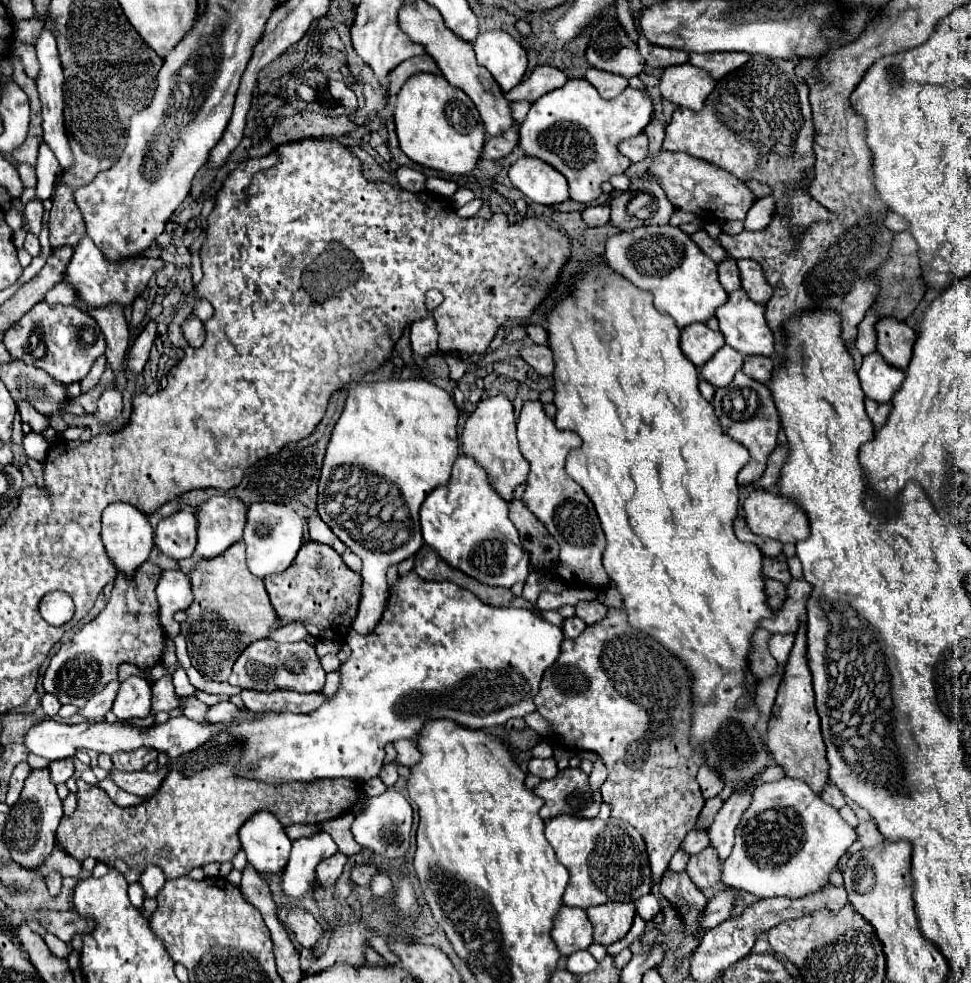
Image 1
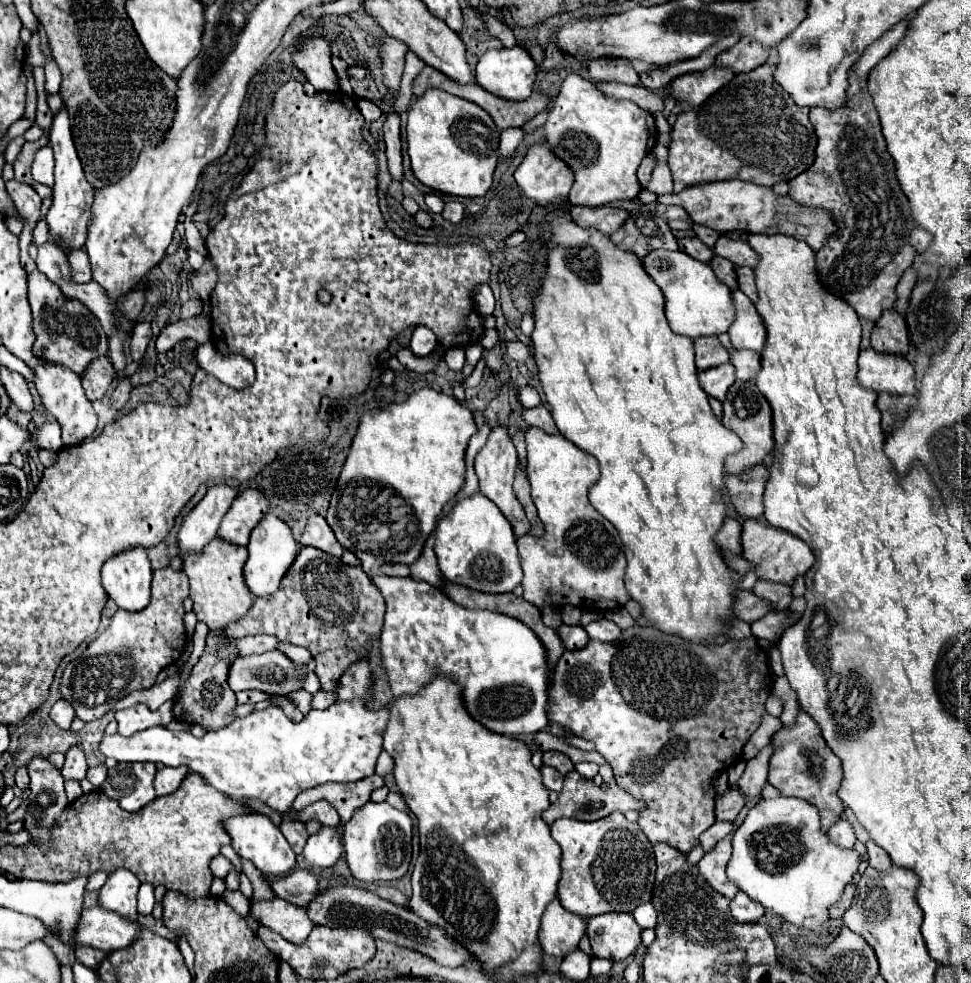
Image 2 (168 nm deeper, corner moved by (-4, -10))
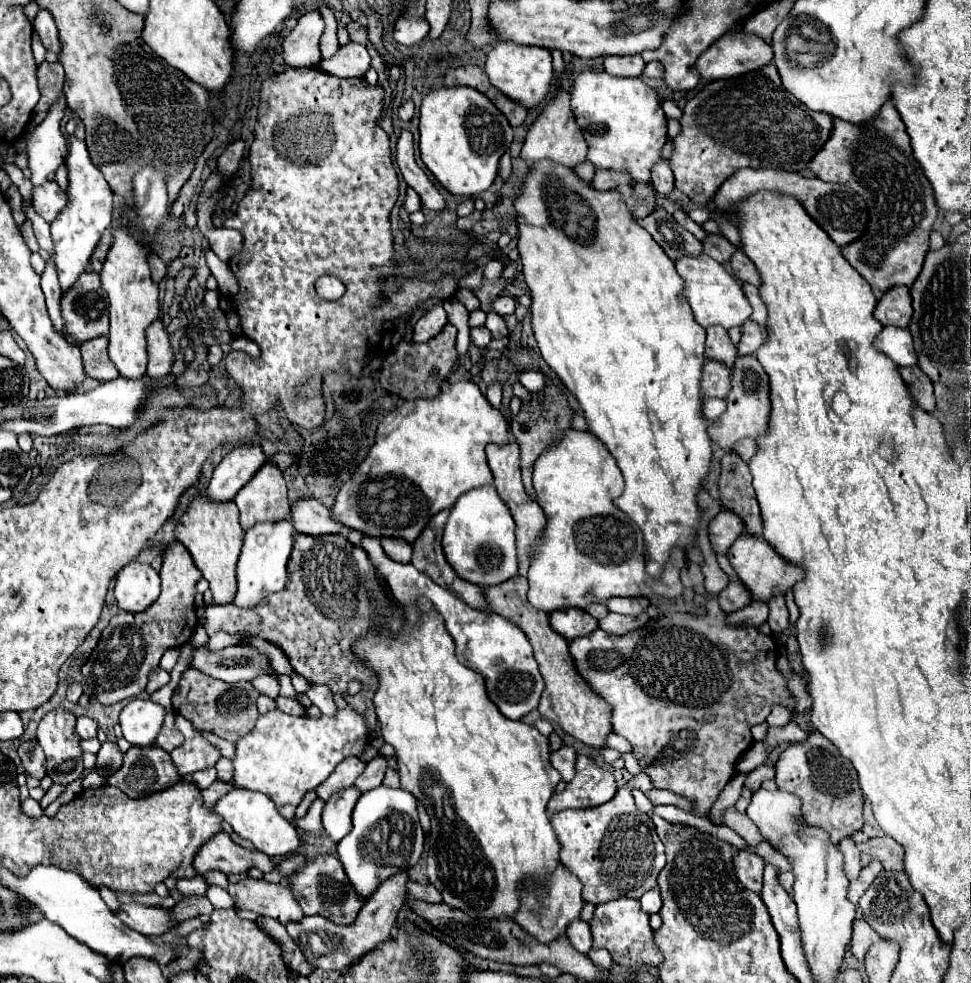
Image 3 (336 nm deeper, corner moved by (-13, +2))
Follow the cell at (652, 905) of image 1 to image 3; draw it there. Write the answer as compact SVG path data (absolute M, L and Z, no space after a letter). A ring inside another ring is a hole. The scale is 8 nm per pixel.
M657 887L647 891L639 901L641 901L641 907L645 909L645 913L649 913L649 915L659 913L659 909L661 909L661 895L659 895Z

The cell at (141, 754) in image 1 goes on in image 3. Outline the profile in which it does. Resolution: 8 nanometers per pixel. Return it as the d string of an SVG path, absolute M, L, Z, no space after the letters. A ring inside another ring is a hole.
M131 747L125 753L123 767L107 779L109 785L119 787L131 799L141 799L151 793L165 791L181 781L175 765L171 765L171 755L161 747Z

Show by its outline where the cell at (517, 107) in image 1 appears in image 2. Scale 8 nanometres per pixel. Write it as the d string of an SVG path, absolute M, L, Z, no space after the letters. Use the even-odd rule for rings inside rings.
M508 127L500 133L500 155L502 157L510 157L514 153L514 149L518 147L518 143L522 141L524 133L518 127Z

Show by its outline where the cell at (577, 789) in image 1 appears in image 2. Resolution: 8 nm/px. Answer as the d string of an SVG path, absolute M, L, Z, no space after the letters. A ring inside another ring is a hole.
M570 771L566 777L564 777L564 789L562 793L558 795L558 801L550 805L550 809L546 809L542 813L542 819L550 825L554 823L556 819L562 819L562 817L570 817L570 819L578 819L578 821L600 821L602 817L608 817L610 813L614 811L630 811L630 809L642 809L640 801L634 801L630 795L626 795L624 789L618 789L618 785L610 787L610 789L600 789L594 785L594 781L590 779L584 779L580 777L576 771Z

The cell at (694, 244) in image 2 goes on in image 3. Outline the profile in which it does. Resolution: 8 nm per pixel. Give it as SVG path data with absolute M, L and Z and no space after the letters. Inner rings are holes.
M677 209L675 213L673 213L673 217L677 219L677 223L679 225L683 225L687 231L691 231L699 241L703 241L703 237L707 237L707 233L701 229L701 225L697 225L685 211L681 211L681 209Z

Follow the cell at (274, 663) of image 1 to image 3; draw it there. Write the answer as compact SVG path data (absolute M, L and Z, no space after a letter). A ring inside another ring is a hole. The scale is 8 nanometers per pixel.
M245 645L225 647L219 651L211 651L207 647L195 647L191 667L221 679L221 681L251 681L257 675L265 675L271 665L269 659L255 649L249 649Z

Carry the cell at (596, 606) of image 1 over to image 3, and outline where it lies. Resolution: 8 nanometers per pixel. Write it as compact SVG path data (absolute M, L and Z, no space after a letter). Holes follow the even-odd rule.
M609 613L607 617L603 617L599 621L599 627L605 631L605 633L611 633L611 635L625 635L629 631L635 631L639 627L643 627L651 617L647 613L641 613L637 617L629 617L629 615L617 615L617 613Z

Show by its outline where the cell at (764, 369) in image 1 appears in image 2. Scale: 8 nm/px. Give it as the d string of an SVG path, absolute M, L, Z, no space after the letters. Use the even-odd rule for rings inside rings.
M734 349L730 361L734 363L736 377L740 381L752 381L760 373L760 367L762 367L760 355L758 353L750 353L750 351L736 351Z

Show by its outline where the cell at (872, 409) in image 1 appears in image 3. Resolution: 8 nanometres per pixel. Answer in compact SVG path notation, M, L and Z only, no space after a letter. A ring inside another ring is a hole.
M899 367L899 373L905 381L905 385L909 387L913 399L917 401L919 407L923 407L925 411L935 411L935 397L933 397L933 383L931 379L917 367Z

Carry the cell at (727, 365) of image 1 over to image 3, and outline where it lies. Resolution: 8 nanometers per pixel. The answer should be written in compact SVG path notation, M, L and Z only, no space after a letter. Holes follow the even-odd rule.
M719 361L703 363L703 379L701 379L701 395L703 397L727 397L729 385L729 367Z

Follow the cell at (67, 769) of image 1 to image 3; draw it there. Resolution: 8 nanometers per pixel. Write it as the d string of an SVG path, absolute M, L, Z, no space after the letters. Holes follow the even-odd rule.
M81 715L77 719L77 733L79 733L81 739L91 739L91 737L97 735L97 723L91 717Z

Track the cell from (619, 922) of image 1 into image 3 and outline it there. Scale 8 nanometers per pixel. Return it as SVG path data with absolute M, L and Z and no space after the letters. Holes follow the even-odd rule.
M619 897L619 899L597 905L595 915L589 921L589 927L591 927L591 935L593 935L593 947L607 949L617 965L659 967L663 961L663 955L653 941L653 929L649 927L649 915L641 909L637 899Z

